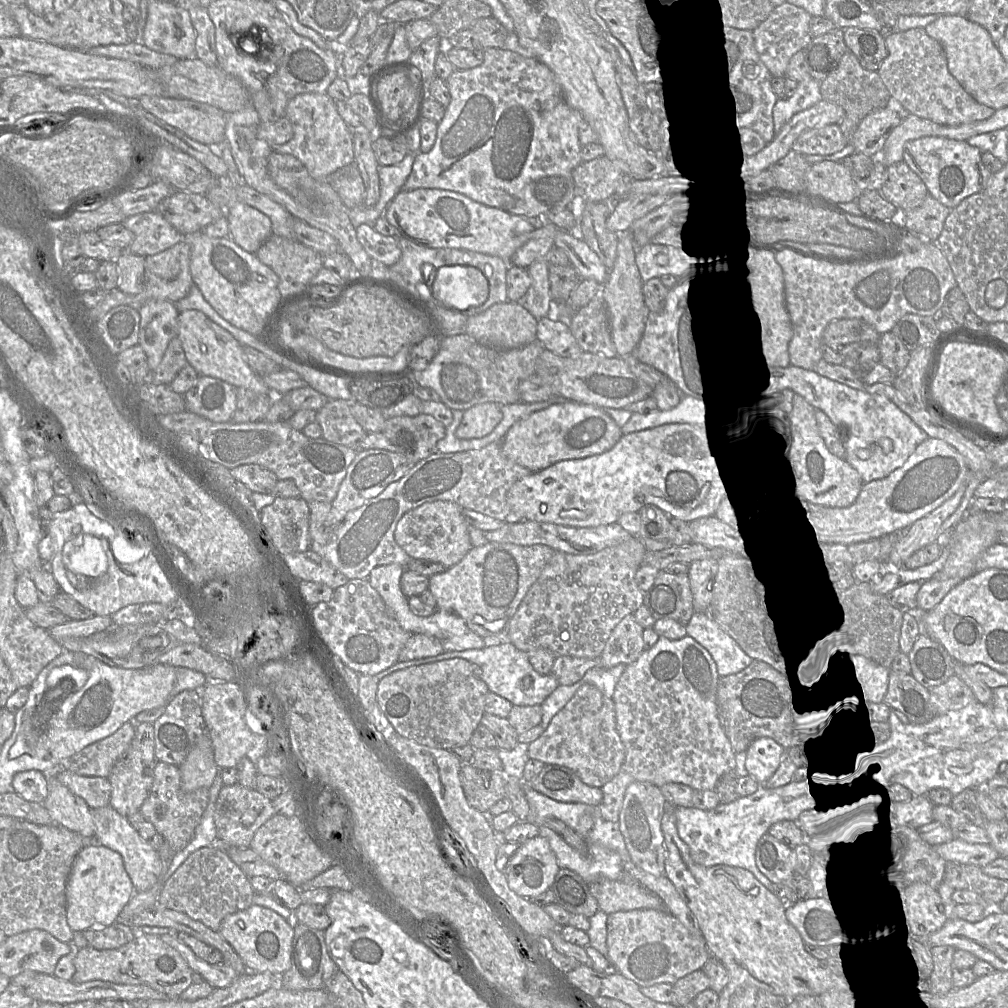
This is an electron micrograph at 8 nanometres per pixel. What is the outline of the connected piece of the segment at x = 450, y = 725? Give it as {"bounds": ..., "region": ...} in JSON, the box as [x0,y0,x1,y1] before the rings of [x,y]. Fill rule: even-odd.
{"bounds":[376,658,488,750],"region":[[[453,658],[411,666],[385,676],[378,683],[376,700],[399,735],[432,748],[451,750],[455,746],[469,743],[473,732],[481,724],[488,692],[486,683],[472,674],[469,661]]]}

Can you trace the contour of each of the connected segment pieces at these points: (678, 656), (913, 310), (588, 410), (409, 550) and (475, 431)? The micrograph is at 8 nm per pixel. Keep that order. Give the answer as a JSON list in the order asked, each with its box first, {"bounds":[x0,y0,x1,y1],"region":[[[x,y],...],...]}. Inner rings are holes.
[{"bounds":[597,635,736,823],"region":[[[689,635],[679,640],[660,636],[653,647],[645,649],[636,661],[626,666],[612,698],[616,729],[625,747],[625,760],[617,775],[600,788],[603,799],[597,810],[604,820],[618,823],[625,791],[633,782],[647,782],[658,787],[682,783],[694,790],[713,790],[723,775],[735,772],[736,754],[718,714],[719,679],[717,665],[710,652]]]},{"bounds":[773,240,957,369],"region":[[[923,240],[921,246],[910,252],[897,252],[890,259],[868,264],[832,264],[799,255],[791,250],[773,252],[783,283],[783,300],[792,328],[788,345],[789,367],[815,369],[822,359],[821,336],[825,327],[837,319],[859,319],[872,325],[880,334],[892,330],[907,314],[931,316],[936,320],[948,292],[957,286],[951,267],[935,242]]]},{"bounds":[502,401,622,472],"region":[[[566,401],[517,421],[502,439],[502,452],[510,461],[538,472],[559,461],[602,454],[622,436],[622,429],[602,408]]]},{"bounds":[394,500,473,569],"region":[[[448,500],[426,502],[406,512],[396,525],[394,539],[411,558],[438,562],[447,569],[460,562],[473,547],[463,508]]]},{"bounds":[456,402,502,440],"region":[[[494,402],[476,404],[464,411],[456,436],[466,440],[483,438],[493,432],[502,418],[499,404]]]}]

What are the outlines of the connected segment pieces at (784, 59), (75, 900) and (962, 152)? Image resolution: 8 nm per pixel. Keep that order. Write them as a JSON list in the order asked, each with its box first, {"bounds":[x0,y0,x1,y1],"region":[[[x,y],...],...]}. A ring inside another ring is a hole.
[{"bounds":[750,1,812,77],"region":[[[785,1],[774,7],[767,18],[750,31],[752,45],[772,77],[785,77],[791,57],[805,48],[812,40],[811,18],[812,15],[805,9]]]},{"bounds":[66,845,134,932],"region":[[[86,845],[75,857],[66,884],[66,918],[73,932],[114,923],[134,894],[121,855],[102,845]]]},{"bounds":[903,136,991,209],"region":[[[927,136],[908,141],[904,146],[903,161],[925,184],[929,195],[953,209],[966,197],[980,193],[991,173],[981,161],[982,152],[966,141],[942,136]]]}]

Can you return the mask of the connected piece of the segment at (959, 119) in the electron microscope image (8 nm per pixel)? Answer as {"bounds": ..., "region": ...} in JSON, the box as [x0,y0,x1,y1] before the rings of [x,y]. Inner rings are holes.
{"bounds":[877,28,996,126],"region":[[[924,28],[907,31],[892,31],[885,36],[888,55],[877,70],[878,75],[889,93],[909,114],[931,120],[943,126],[957,126],[964,123],[983,121],[990,118],[996,110],[974,100],[949,73],[947,59],[943,47],[929,37]]]}

